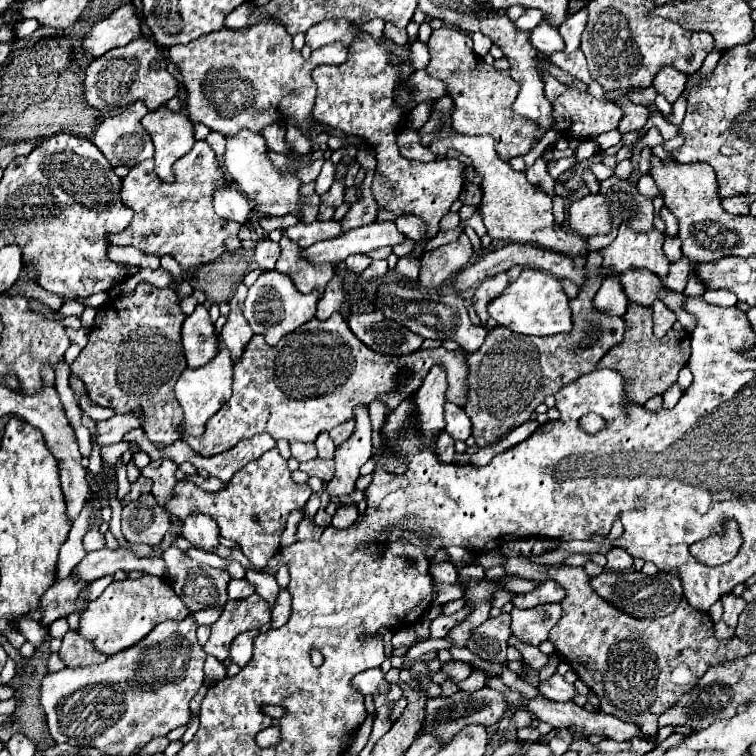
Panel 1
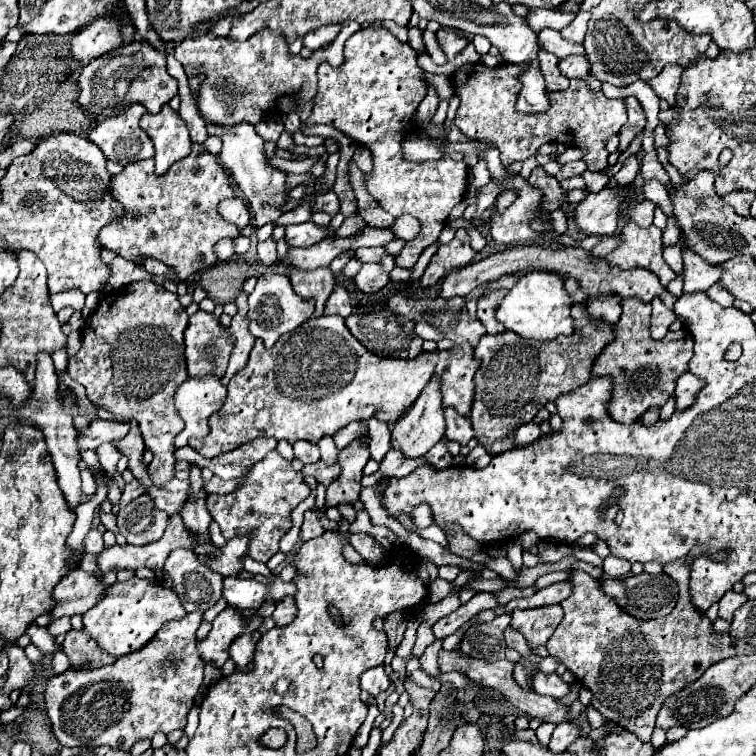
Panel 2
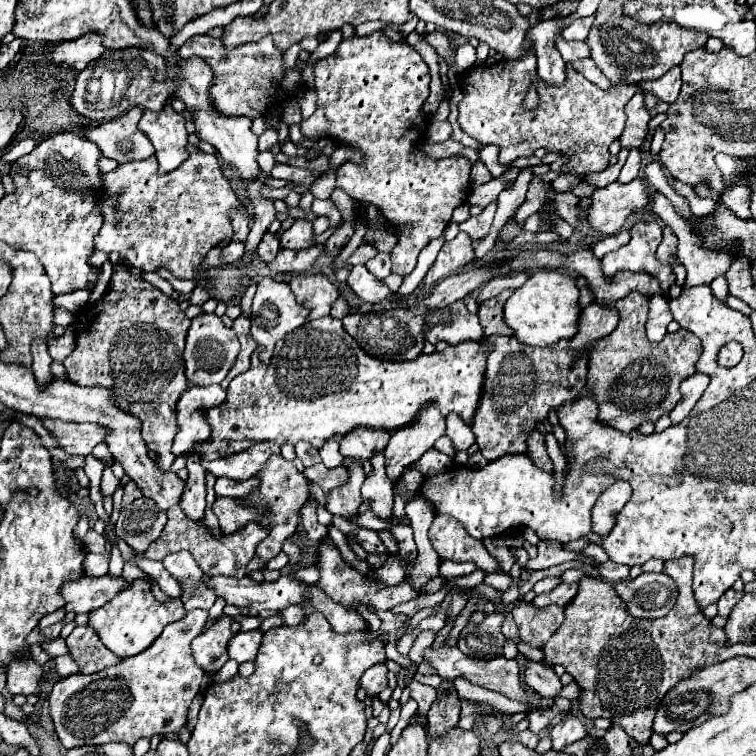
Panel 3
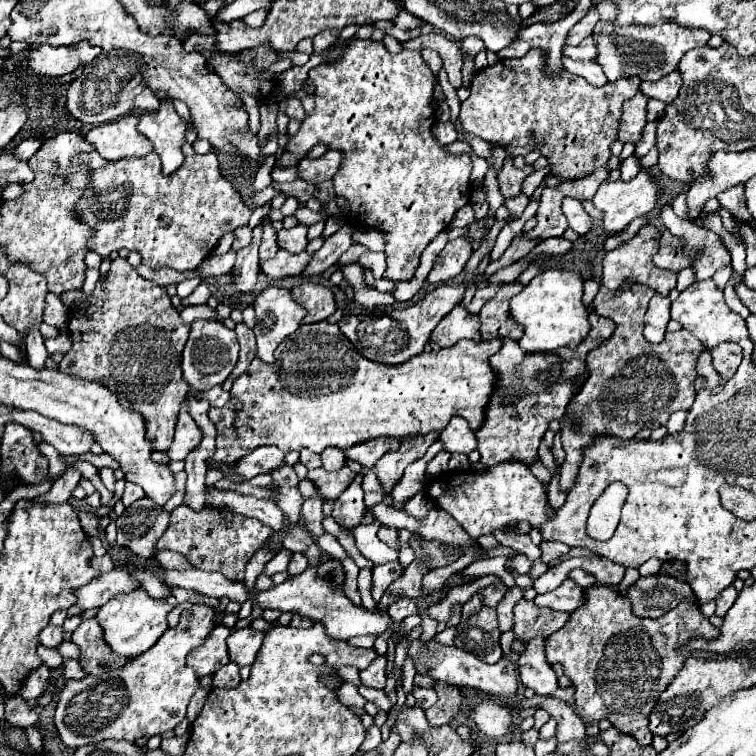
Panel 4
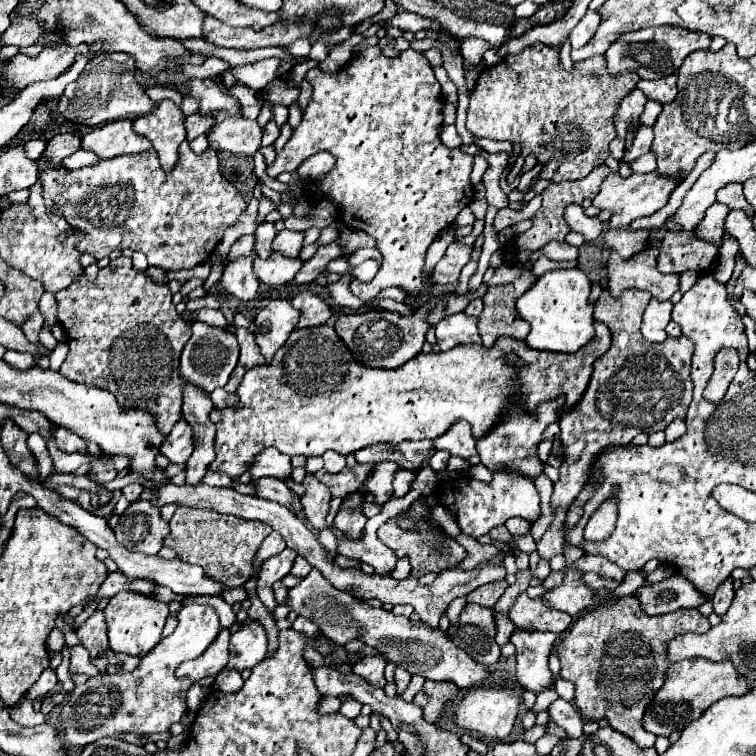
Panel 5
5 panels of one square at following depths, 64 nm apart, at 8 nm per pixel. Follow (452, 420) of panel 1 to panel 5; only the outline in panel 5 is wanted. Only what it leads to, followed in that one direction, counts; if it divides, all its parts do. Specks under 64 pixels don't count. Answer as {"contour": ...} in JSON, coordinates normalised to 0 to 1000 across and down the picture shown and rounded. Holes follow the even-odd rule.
{"contour":[[[606,556],[593,571],[574,582],[577,595],[590,595],[601,603],[622,606],[630,601],[630,579],[622,571],[622,561],[616,556]]]}

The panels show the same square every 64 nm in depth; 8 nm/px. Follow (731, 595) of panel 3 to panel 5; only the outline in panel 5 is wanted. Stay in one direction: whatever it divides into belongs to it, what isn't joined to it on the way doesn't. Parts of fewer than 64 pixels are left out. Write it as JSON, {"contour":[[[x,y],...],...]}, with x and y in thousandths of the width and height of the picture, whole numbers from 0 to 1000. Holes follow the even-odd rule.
{"contour":[[[963,765],[963,767],[947,780],[947,786],[942,788],[944,810],[947,810],[950,815],[960,812],[960,807],[963,807],[966,799],[968,799],[968,794],[971,794],[971,778],[968,778],[968,765]]]}

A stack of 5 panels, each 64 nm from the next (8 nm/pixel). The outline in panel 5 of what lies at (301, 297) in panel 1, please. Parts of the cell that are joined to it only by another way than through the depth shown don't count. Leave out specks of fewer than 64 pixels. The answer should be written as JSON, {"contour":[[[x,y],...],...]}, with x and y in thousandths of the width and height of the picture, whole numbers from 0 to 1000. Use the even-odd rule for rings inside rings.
{"contour":[[[354,394],[352,405],[339,415],[339,455],[344,458],[352,479],[360,476],[362,466],[378,452],[381,442],[392,434],[397,410],[386,407],[378,394]]]}

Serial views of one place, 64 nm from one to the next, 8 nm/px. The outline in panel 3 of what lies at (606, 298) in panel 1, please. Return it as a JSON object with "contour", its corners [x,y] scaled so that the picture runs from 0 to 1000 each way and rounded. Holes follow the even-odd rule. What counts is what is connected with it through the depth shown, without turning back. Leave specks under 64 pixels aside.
{"contour":[[[791,399],[778,402],[767,415],[767,437],[757,447],[759,466],[770,466],[778,452],[804,444],[815,434],[815,429],[817,429],[815,407]]]}

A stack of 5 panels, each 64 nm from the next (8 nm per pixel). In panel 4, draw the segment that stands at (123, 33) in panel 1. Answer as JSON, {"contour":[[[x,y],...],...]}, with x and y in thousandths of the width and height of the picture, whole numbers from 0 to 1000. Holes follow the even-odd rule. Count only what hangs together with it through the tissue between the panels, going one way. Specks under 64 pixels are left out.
{"contour":[[[111,56],[95,58],[90,63],[74,63],[74,61],[58,58],[40,71],[40,90],[45,98],[82,101],[79,108],[95,108],[101,101],[106,101],[108,95],[106,87],[119,85],[127,74],[132,74],[132,69],[135,63],[111,58]]]}

